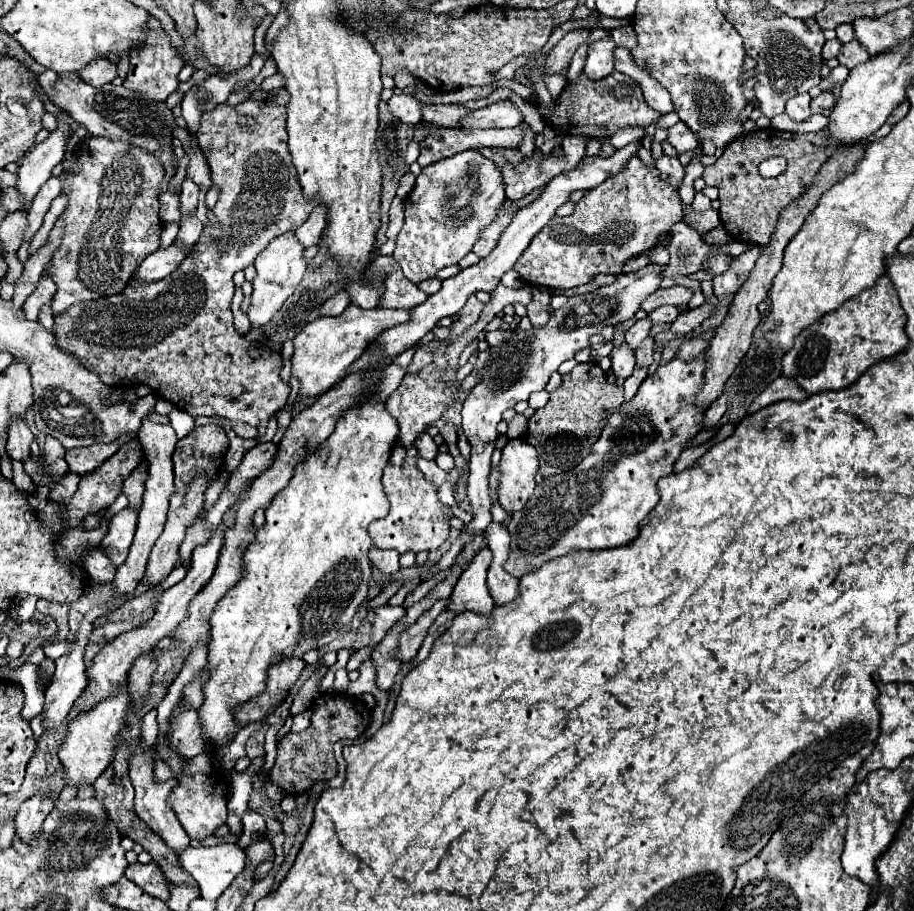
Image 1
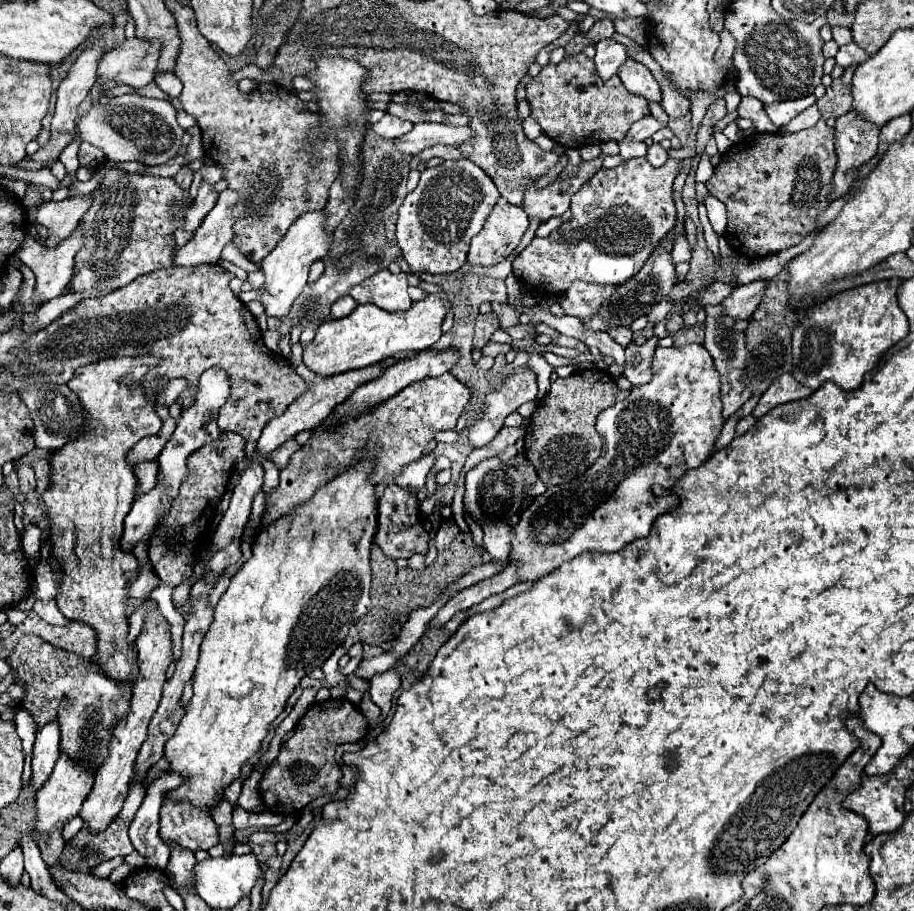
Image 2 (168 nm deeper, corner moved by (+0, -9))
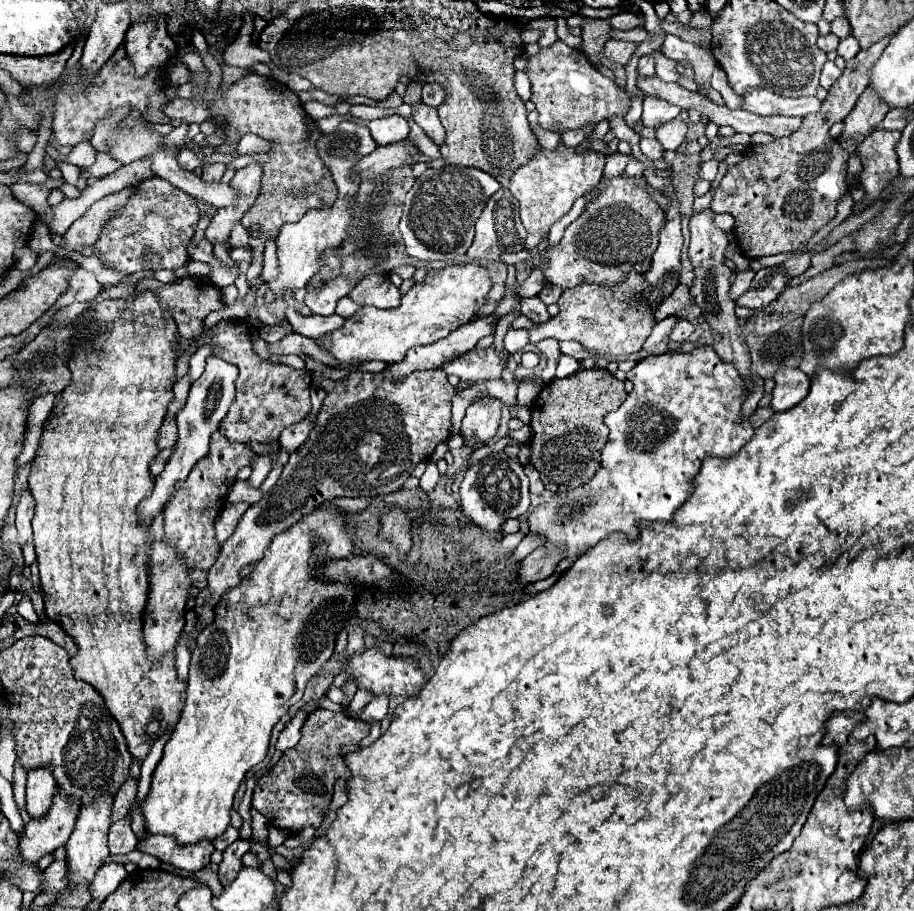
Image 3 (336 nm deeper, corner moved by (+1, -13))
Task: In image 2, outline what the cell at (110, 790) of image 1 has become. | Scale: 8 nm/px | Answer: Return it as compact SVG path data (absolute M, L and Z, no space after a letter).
M114 820L110 824L110 828L106 832L98 832L98 836L94 836L92 832L86 832L86 828L82 828L76 838L72 840L74 848L84 848L86 854L96 854L98 862L116 858L116 856L126 856L130 852L134 852L134 846L128 838L128 826L122 824L120 820Z

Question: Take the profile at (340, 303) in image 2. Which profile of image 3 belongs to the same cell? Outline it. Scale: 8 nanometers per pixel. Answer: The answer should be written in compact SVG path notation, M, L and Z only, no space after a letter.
M341 298L341 300L337 302L337 310L335 310L335 312L337 312L339 316L343 316L343 318L349 318L349 316L353 316L353 314L357 312L357 308L359 308L359 306L357 306L353 300Z

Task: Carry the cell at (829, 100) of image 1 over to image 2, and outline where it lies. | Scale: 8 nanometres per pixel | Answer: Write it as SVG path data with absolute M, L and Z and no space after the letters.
M814 104L814 106L806 108L804 112L800 112L796 118L792 118L788 124L780 126L780 132L800 132L810 126L816 126L818 120L820 120L820 112L818 112L818 106Z

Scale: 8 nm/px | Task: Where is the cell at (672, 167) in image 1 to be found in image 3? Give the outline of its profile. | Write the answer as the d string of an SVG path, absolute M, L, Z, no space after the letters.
M641 138L641 152L651 160L651 162L657 162L663 158L663 152L665 148L661 146L659 140L651 140L651 138Z

